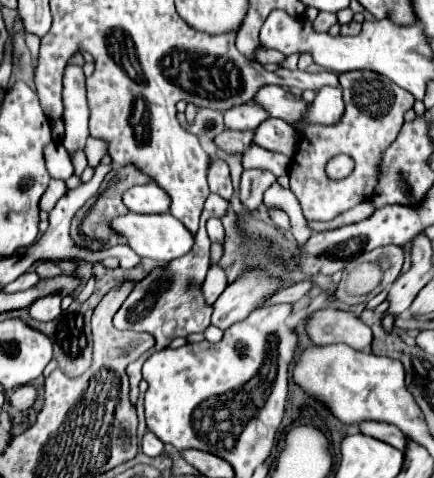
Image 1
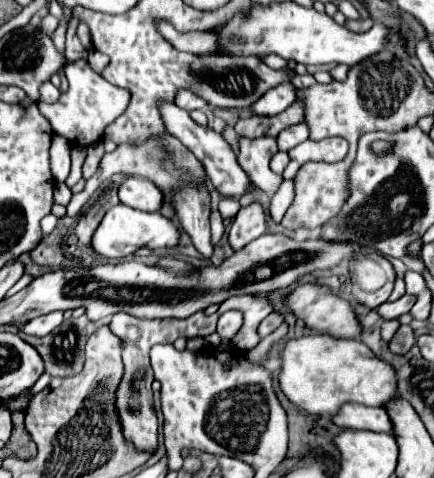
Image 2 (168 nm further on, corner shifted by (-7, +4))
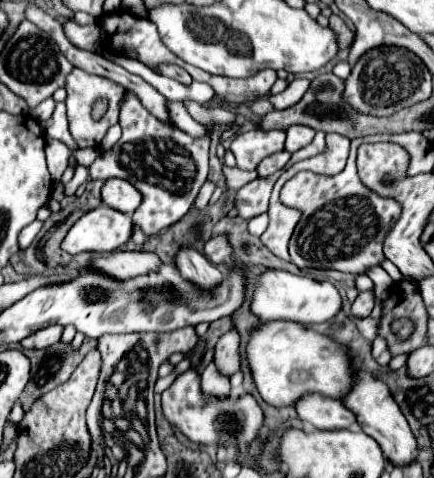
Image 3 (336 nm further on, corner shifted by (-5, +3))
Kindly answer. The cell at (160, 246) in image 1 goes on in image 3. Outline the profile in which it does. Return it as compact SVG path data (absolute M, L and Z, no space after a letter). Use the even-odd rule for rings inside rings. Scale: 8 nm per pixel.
M99 206L87 212L65 236L61 248L69 254L99 252L109 254L127 244L133 236L133 218L113 210L109 206Z

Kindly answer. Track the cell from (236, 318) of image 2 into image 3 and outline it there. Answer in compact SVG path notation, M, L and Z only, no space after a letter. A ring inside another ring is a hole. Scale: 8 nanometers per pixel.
M229 328L215 344L215 364L217 368L233 376L241 368L241 356L239 356L239 332L235 328Z

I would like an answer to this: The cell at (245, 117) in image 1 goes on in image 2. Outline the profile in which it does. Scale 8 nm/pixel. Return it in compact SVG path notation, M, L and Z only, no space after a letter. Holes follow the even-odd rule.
M287 81L277 85L275 89L267 91L253 107L251 111L255 115L277 115L281 111L285 111L289 105L293 105L297 101L297 87Z

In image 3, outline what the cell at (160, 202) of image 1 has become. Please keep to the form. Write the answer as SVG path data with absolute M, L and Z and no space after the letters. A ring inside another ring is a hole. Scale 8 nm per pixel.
M121 178L107 180L101 190L101 198L103 198L103 204L107 204L123 214L133 214L143 202L141 192L131 182L121 180Z

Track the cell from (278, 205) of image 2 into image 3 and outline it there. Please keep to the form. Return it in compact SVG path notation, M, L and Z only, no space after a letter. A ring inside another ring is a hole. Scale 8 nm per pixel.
M265 212L265 214L259 214L259 216L255 216L255 218L249 220L249 232L255 234L255 236L261 236L267 226L269 226L269 216L267 216L267 212Z

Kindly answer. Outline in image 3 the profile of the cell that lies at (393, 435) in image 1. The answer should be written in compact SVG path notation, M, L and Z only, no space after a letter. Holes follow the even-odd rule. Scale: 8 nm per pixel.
M307 394L297 402L295 408L303 422L309 422L319 430L357 428L357 416L349 412L341 400L337 402L333 398L323 398L321 394Z

